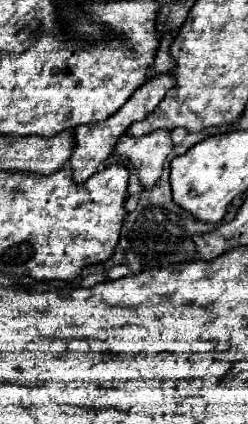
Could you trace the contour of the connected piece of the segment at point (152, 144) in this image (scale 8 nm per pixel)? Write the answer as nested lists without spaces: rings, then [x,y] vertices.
[[[156,130],[140,138],[122,136],[116,144],[114,154],[126,160],[128,166],[134,166],[138,182],[142,184],[144,190],[150,190],[158,182],[164,168],[164,160],[170,154],[170,150],[172,150],[170,132]]]

